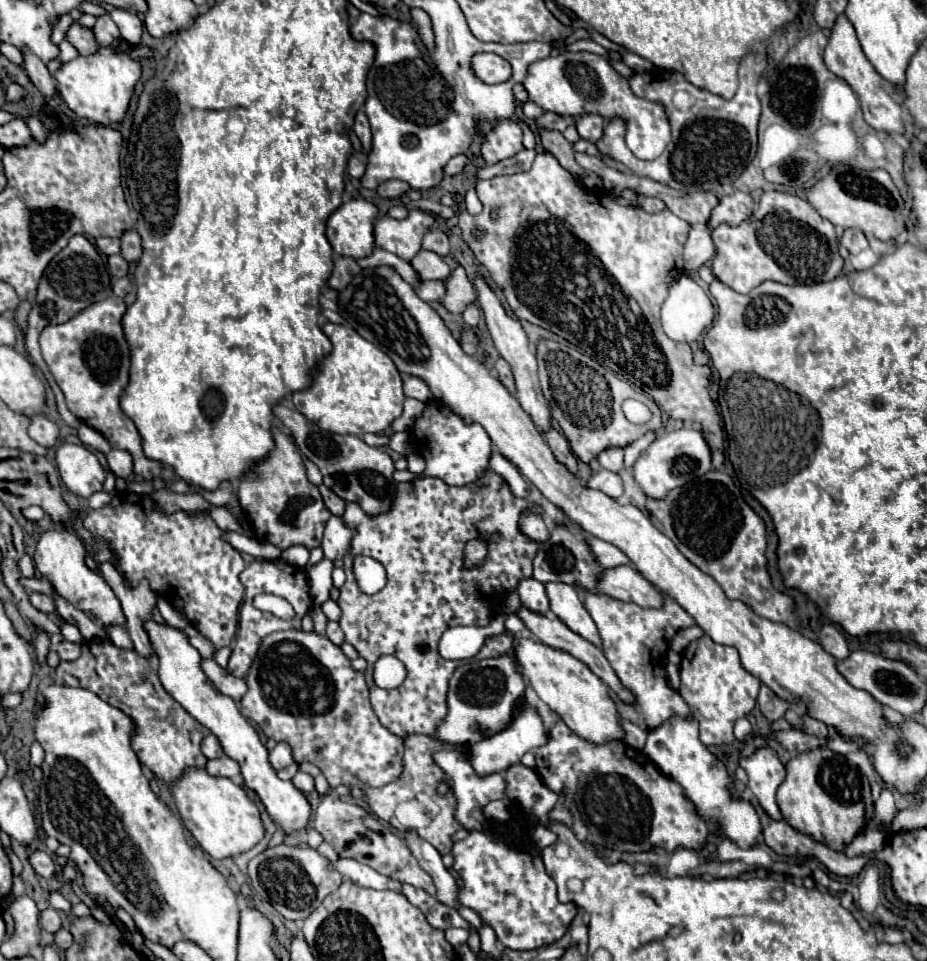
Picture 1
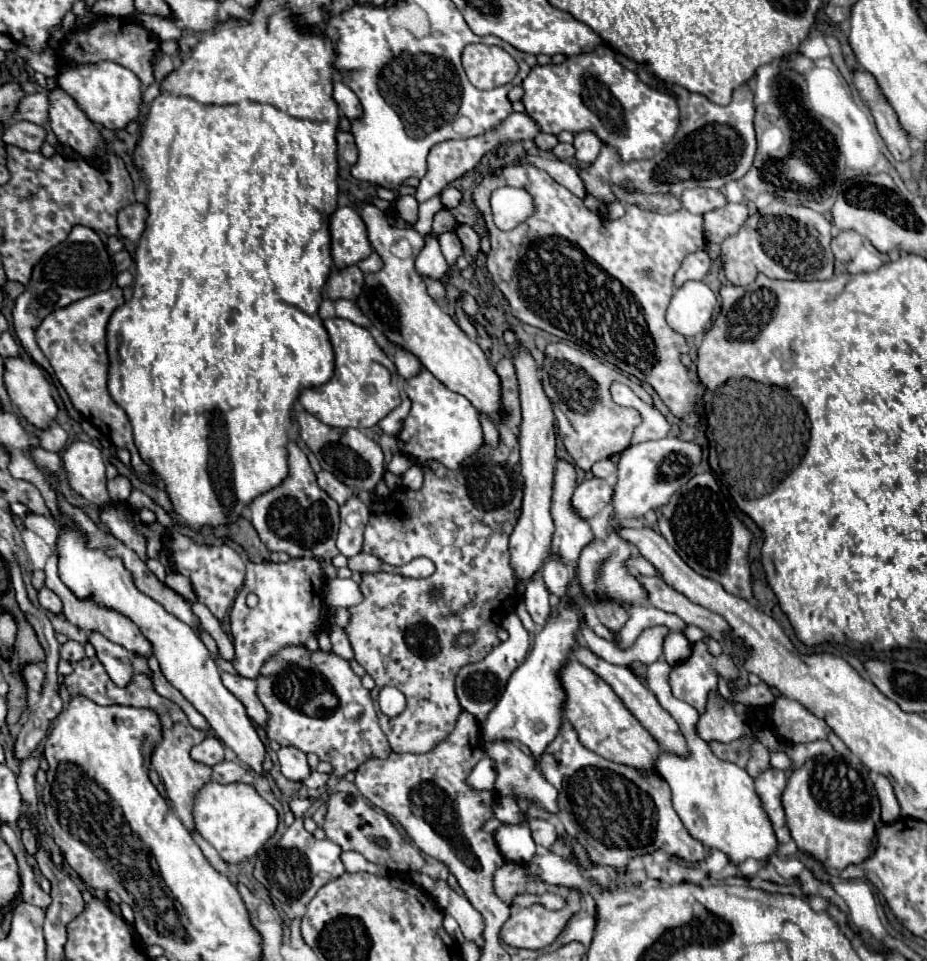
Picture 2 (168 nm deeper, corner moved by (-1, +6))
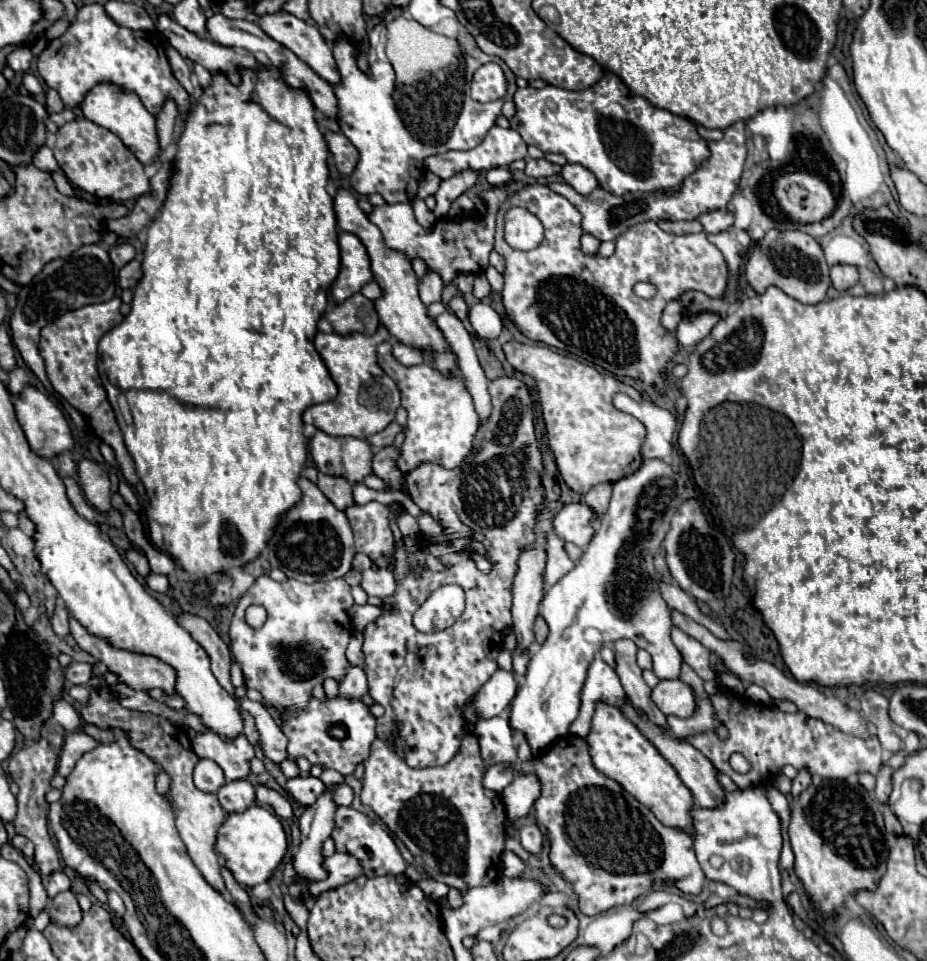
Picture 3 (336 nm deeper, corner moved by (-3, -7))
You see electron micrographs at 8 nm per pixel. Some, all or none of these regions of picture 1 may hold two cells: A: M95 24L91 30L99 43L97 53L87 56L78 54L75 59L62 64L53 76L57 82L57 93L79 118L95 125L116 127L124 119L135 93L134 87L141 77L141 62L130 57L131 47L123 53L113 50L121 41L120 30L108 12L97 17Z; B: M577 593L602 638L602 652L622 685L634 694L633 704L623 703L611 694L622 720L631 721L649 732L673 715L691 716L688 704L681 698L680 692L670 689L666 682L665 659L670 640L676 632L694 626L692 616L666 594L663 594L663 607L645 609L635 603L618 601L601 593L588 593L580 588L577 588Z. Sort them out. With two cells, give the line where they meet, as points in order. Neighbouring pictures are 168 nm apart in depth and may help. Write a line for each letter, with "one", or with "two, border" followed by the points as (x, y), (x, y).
A: one
B: one

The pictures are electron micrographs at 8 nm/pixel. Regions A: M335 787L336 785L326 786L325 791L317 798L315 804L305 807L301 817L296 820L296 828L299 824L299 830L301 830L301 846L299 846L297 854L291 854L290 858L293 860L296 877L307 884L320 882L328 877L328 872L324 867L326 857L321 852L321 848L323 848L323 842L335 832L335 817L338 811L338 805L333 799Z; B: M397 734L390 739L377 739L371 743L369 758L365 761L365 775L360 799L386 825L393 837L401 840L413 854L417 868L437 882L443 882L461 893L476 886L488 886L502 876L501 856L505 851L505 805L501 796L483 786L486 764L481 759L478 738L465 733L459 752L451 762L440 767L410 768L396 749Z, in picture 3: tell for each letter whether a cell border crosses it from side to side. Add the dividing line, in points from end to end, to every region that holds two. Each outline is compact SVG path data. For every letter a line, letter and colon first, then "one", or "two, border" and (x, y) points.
A: one
B: one

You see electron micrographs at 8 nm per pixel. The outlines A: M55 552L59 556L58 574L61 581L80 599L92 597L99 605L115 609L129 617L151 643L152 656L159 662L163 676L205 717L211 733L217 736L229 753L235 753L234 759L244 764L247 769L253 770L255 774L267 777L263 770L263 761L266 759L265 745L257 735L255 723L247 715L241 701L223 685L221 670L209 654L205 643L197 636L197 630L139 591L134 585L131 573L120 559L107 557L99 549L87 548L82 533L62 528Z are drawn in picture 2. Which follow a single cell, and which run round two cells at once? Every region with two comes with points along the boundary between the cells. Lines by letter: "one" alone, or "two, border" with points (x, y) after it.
A: one

